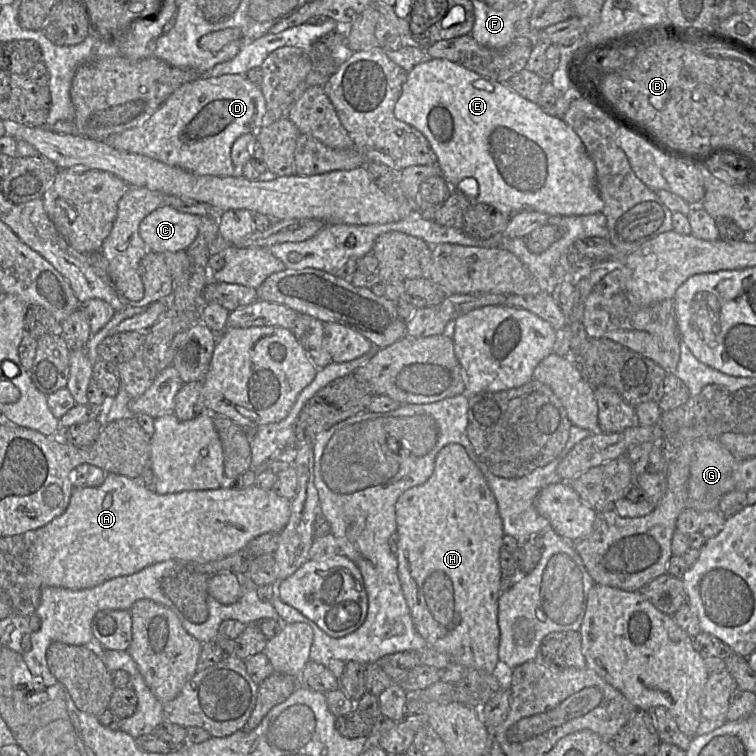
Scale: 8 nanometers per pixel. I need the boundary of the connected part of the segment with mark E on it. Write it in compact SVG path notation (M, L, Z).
M427 58L408 72L402 85L402 94L394 107L394 115L398 120L418 129L427 138L438 157L437 165L441 170L442 177L450 185L453 193L463 195L471 205L489 204L502 207L510 212L538 211L550 216L581 216L602 213L604 202L597 189L595 164L589 157L580 137L562 118L546 114L538 103L525 99L511 89L507 83L497 82L447 59Z

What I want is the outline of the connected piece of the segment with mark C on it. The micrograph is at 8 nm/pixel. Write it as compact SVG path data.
M163 205L148 214L139 225L139 234L148 251L163 254L165 252L177 252L186 250L195 240L198 234L201 217L188 213L182 213L174 208Z

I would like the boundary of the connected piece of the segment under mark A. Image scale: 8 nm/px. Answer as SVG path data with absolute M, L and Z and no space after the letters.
M106 473L104 482L97 487L83 486L74 488L69 504L63 514L54 518L47 525L31 530L23 534L28 554L28 566L32 575L41 582L41 587L60 587L72 590L81 590L98 586L113 578L128 576L137 573L147 566L174 560L181 563L208 563L245 549L248 543L259 535L267 532L280 532L289 521L291 513L291 501L277 495L272 489L262 489L256 485L245 489L236 489L229 484L224 484L218 489L182 491L161 495L155 492L152 486L144 485L139 479L131 479L125 476Z

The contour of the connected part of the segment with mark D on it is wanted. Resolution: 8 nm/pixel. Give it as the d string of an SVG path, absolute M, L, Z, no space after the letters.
M205 75L178 88L142 125L111 134L103 141L117 150L145 155L198 175L229 177L239 174L231 159L233 143L243 134L256 133L267 121L268 109L264 95L260 87L249 81L246 75Z

